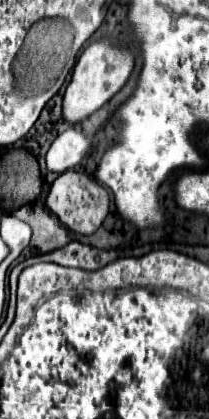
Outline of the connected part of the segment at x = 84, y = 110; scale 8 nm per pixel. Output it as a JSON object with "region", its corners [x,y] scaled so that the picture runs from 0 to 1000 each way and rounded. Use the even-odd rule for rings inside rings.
{"region":[[[474,95],[474,100],[426,105],[397,119],[397,129],[378,134],[378,143],[349,162],[349,177],[340,177],[340,196],[311,210],[311,224],[301,224],[301,286],[340,301],[368,301],[397,286],[416,286],[541,224],[560,224],[589,210],[589,200],[608,196],[627,167],[636,167],[636,129],[608,110],[541,105],[531,95]]]}

